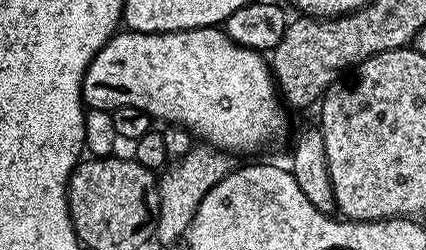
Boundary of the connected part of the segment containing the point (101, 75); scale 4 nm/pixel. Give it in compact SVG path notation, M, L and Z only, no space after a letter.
M199 27L189 31L167 31L166 33L138 33L127 29L121 30L111 39L108 39L106 45L102 45L102 49L94 57L94 61L90 61L90 65L84 74L84 101L93 111L113 112L117 107L134 105L134 109L142 109L147 115L152 116L153 120L165 119L163 121L165 124L184 127L197 140L213 147L219 147L225 153L260 151L267 143L274 142L288 127L287 113L289 114L289 112L282 102L282 96L277 88L269 60L259 51L251 51L242 45L238 45L220 27Z

